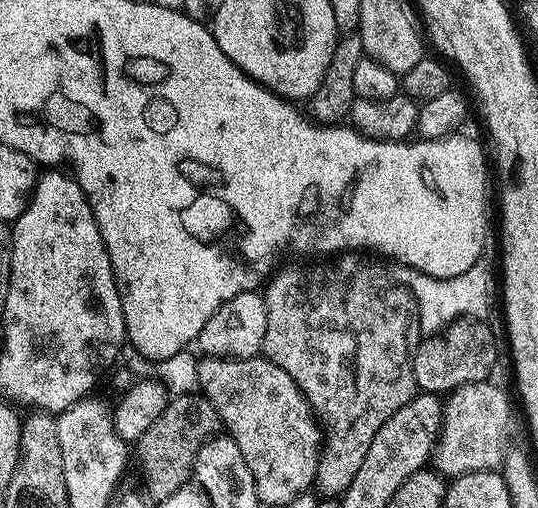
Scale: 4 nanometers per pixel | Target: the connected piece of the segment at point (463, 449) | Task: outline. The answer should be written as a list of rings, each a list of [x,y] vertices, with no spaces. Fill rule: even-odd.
[[[493,381],[473,382],[472,384],[464,384],[460,388],[451,390],[444,402],[442,412],[442,431],[438,433],[438,444],[434,447],[432,455],[433,465],[436,467],[439,474],[443,476],[457,476],[459,474],[471,474],[472,472],[480,472],[481,470],[498,470],[501,467],[502,461],[506,459],[510,446],[510,398],[498,386],[493,386]]]

